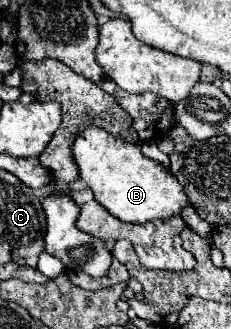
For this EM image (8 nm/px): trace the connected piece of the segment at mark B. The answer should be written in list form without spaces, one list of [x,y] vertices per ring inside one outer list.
[[[85,128],[71,146],[79,178],[91,188],[95,200],[115,218],[131,224],[143,224],[157,218],[179,214],[189,204],[181,184],[157,160],[141,154],[139,144],[115,138],[103,128]]]

